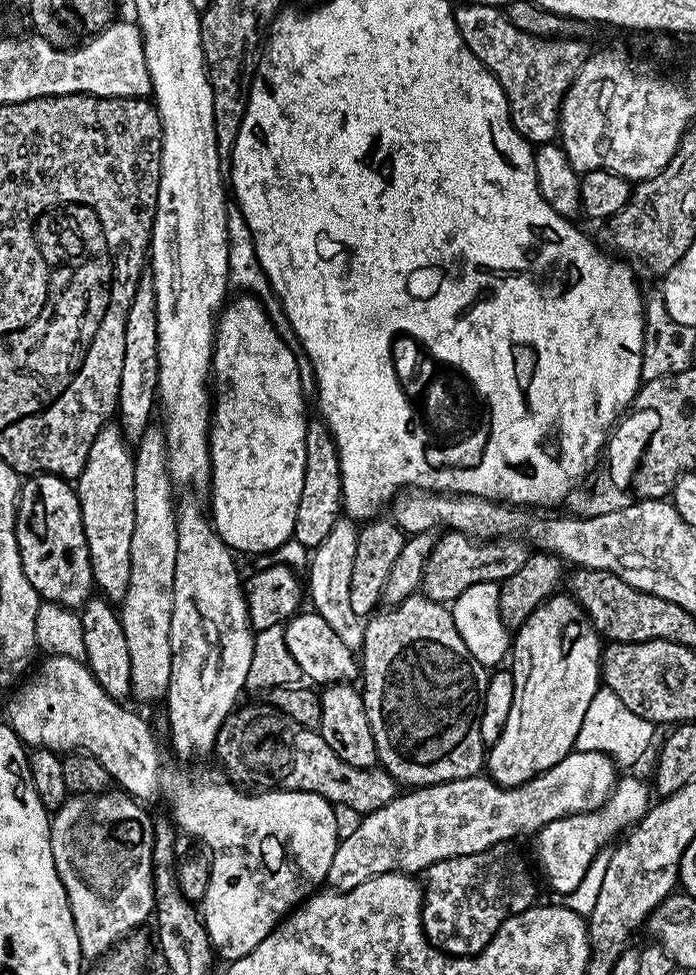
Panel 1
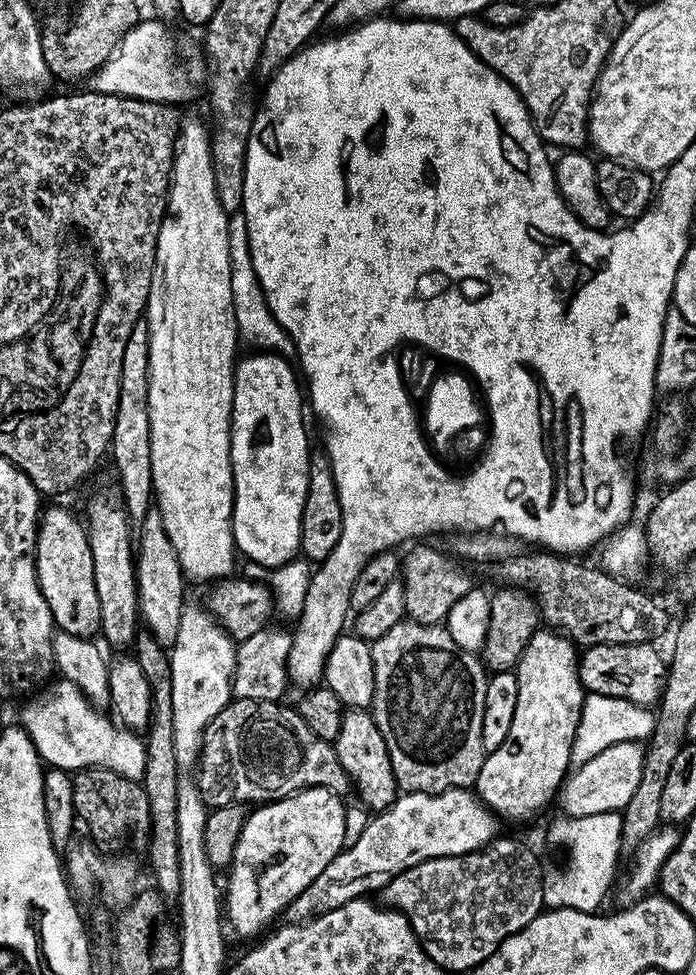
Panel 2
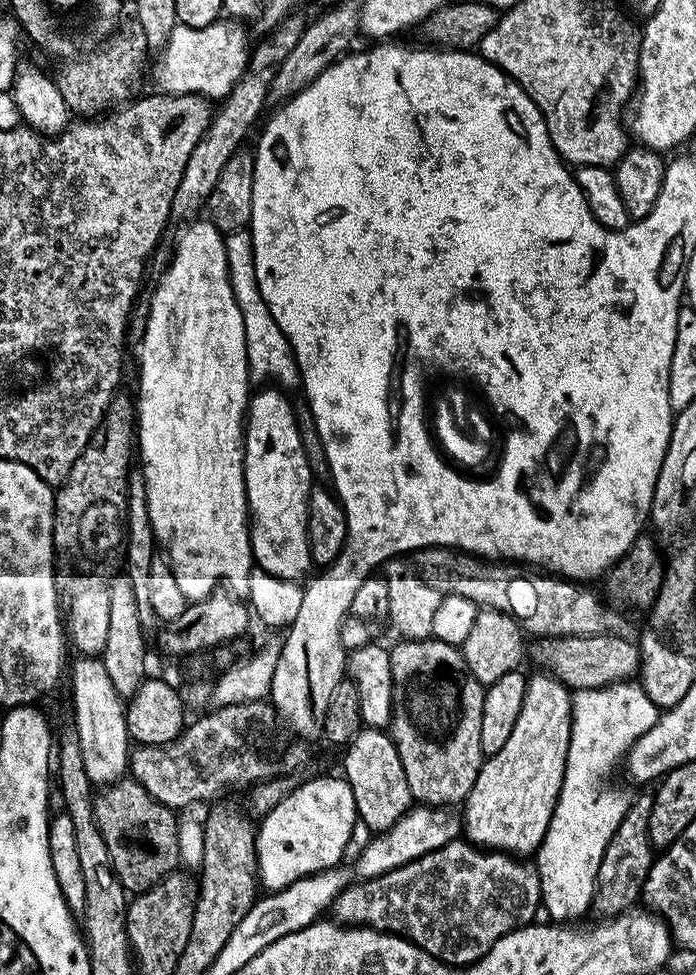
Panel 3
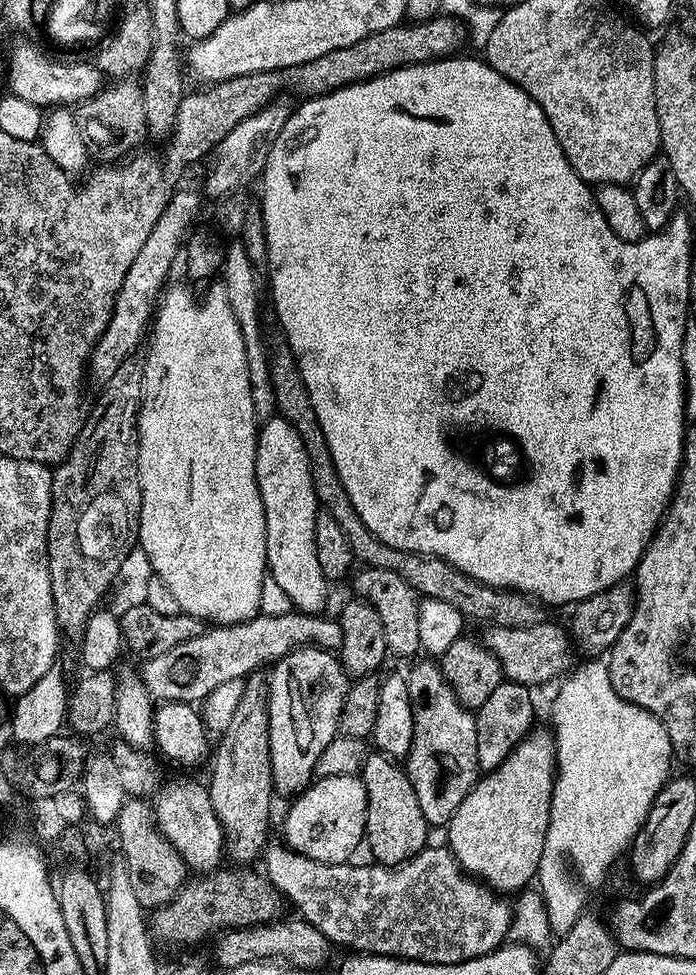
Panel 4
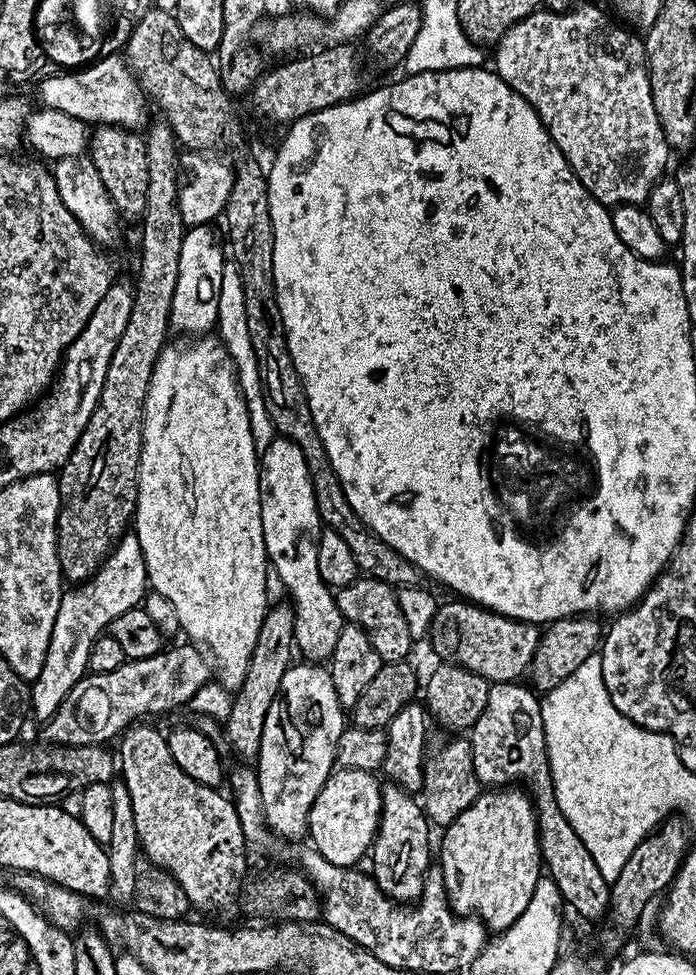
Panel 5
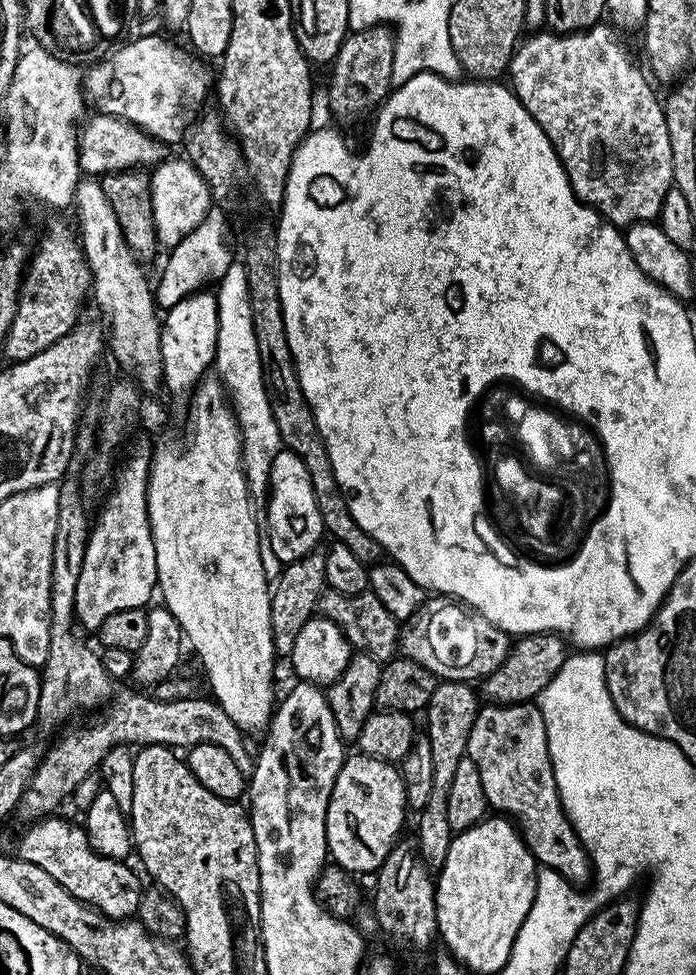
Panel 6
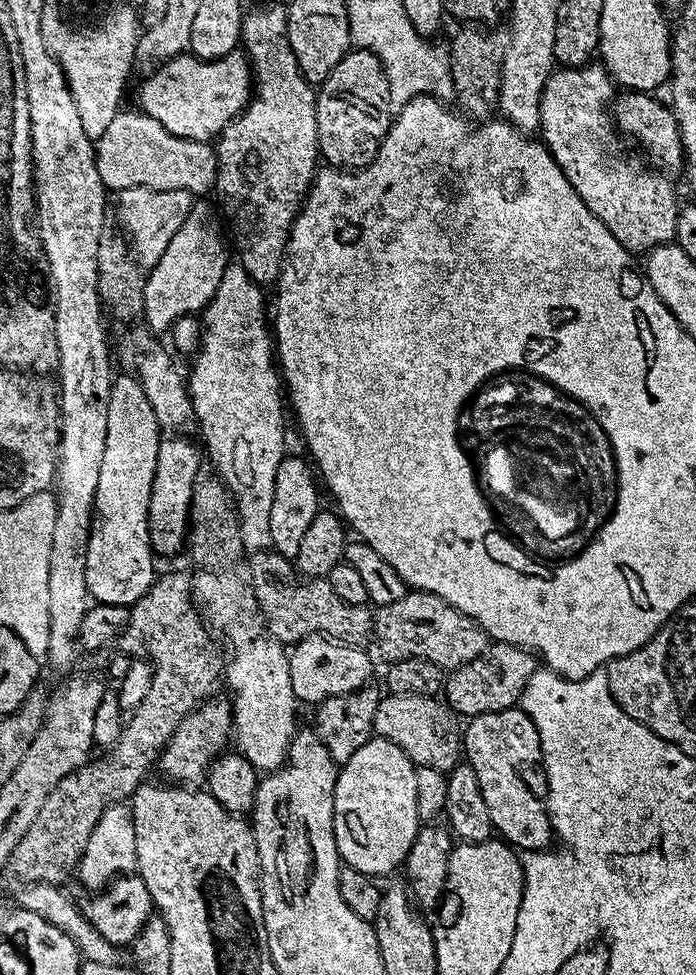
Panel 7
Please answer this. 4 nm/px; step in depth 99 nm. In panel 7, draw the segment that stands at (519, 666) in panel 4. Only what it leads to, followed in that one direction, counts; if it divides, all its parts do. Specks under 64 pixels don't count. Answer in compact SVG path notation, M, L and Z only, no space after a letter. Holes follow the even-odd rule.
M419 590L407 591L400 601L392 605L381 607L375 613L374 644L380 647L380 652L385 656L385 661L405 660L406 658L426 658L434 662L439 668L455 670L474 662L483 656L490 647L490 637L475 620L462 614L452 604L445 602L438 594L421 592Z

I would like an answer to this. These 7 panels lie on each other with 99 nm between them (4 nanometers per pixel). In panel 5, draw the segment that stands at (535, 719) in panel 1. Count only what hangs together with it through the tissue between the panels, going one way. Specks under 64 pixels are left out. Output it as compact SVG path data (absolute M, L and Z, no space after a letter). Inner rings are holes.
M516 786L481 791L478 799L462 810L462 814L458 814L458 818L454 818L443 832L444 837L438 840L438 865L453 912L462 917L472 915L484 924L489 933L503 934L526 910L534 888L542 878L536 810L527 791Z

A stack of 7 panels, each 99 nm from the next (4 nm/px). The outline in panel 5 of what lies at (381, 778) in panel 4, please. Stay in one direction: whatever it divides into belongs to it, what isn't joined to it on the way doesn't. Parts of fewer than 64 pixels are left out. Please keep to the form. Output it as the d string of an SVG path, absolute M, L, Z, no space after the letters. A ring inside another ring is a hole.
M388 782L380 790L380 824L370 849L370 875L391 900L416 902L423 894L423 880L434 860L434 836L428 833L430 821L415 795Z

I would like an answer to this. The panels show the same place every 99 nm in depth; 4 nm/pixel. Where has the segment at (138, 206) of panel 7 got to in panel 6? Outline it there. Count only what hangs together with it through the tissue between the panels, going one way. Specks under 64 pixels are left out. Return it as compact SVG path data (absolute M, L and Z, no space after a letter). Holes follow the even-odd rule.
M187 158L180 160L161 159L151 169L148 185L152 191L152 214L156 243L171 250L181 242L206 216L214 204L212 189L204 180L204 175Z

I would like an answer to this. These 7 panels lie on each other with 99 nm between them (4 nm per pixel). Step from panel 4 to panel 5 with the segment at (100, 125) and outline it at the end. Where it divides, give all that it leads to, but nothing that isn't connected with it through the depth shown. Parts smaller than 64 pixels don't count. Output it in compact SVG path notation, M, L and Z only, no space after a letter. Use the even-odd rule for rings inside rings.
M100 126L91 133L90 155L98 174L102 177L102 186L110 194L117 213L121 217L143 217L146 206L146 194L150 186L150 162L146 158L145 137L139 131L119 126Z

